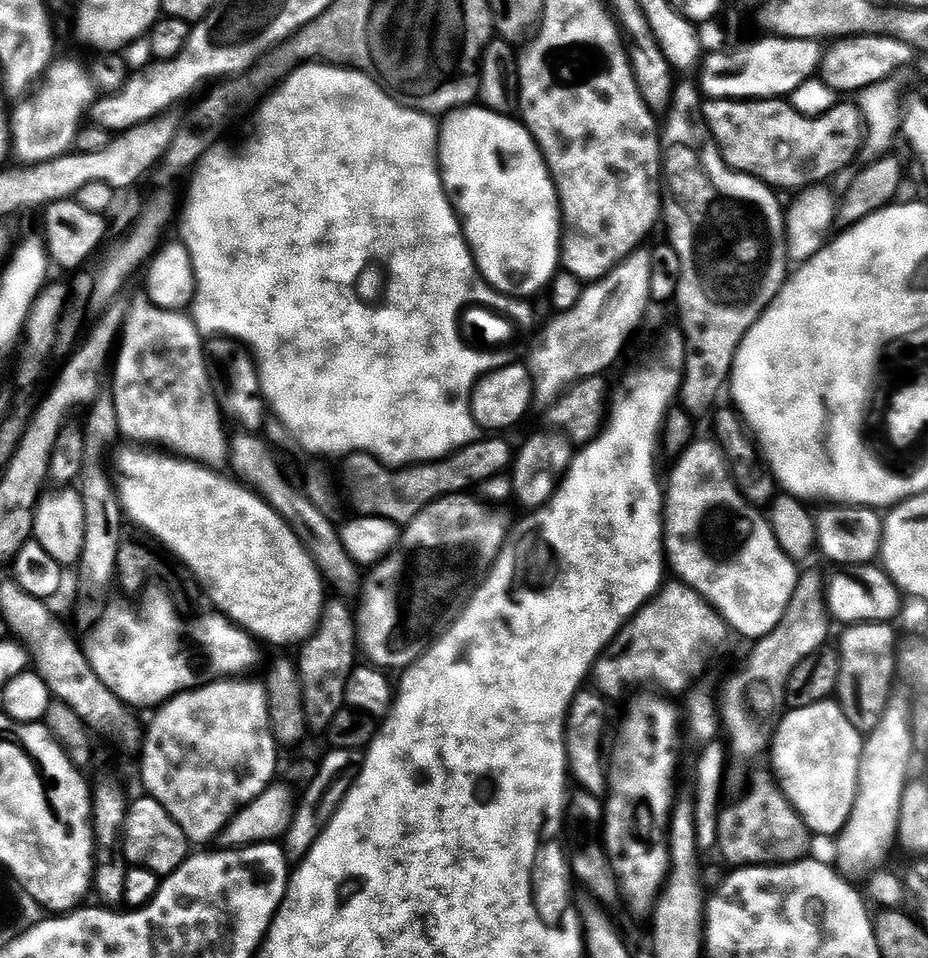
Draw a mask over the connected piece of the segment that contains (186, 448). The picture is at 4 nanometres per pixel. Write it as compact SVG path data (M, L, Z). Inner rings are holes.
M147 298L131 301L114 356L110 397L117 410L119 435L128 439L125 441L159 446L185 460L220 470L227 463L230 440L224 434L222 409L213 373L208 373L204 343L205 337L191 315L159 308Z

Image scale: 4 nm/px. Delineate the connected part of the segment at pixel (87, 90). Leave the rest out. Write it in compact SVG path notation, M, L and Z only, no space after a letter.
M68 60L61 64L53 63L42 78L39 91L19 103L22 105L17 108L16 113L11 113L11 155L16 155L24 166L45 164L48 160L69 155L73 151L76 135L85 123L97 96L98 92L92 88L91 79L83 67L80 69Z

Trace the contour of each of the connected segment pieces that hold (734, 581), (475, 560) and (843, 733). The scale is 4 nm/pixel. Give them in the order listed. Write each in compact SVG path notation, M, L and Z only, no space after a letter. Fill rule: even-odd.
M693 439L689 444L688 449L680 453L676 464L672 468L672 473L669 474L668 480L666 476L666 495L664 498L664 551L666 553L667 563L677 572L679 579L683 583L688 584L692 589L708 601L720 616L728 623L729 629L733 633L736 632L740 636L749 636L749 641L755 642L761 640L766 634L770 634L770 630L774 630L774 626L778 626L778 622L782 622L782 614L786 614L786 606L790 606L790 598L794 594L798 583L798 568L797 561L792 560L783 552L782 546L778 544L778 538L775 537L775 532L769 524L769 517L757 505L748 503L748 499L743 496L736 488L736 482L732 479L731 472L728 471L728 460L724 456L720 445L713 442L711 439L700 440Z
M457 494L455 496L443 496L440 500L435 500L430 506L426 506L426 510L422 510L411 522L403 525L402 531L399 533L395 548L371 569L372 572L364 580L364 589L360 592L360 609L356 608L354 612L356 639L358 641L359 651L364 652L364 656L369 665L381 670L403 670L411 668L433 644L436 643L444 629L456 619L458 613L463 609L466 601L471 597L474 589L483 581L484 577L492 571L493 564L500 556L500 552L504 549L504 541L506 539L506 531L504 532L504 520L502 517L494 514L486 514L474 501L471 495Z
M832 698L805 708L793 708L779 717L770 747L773 768L771 771L774 773L776 783L784 791L785 798L808 825L808 831L817 837L836 838L847 826L847 820L854 810L864 743L865 737L852 725L850 718L846 718L844 709Z

